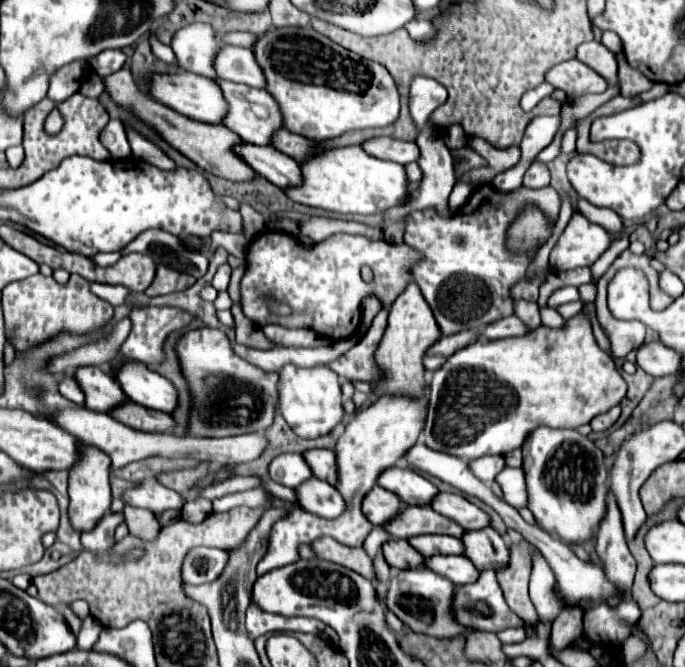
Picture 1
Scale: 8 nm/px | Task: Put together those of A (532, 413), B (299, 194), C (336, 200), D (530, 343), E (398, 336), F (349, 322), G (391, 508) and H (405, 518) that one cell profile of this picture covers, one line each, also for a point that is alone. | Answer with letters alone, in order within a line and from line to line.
A D
B C
E
F
G
H

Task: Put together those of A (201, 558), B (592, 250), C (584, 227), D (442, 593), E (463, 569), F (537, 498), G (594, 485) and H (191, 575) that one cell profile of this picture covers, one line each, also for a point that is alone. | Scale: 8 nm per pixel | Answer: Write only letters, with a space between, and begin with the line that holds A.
A H
B C
D
E
F G

